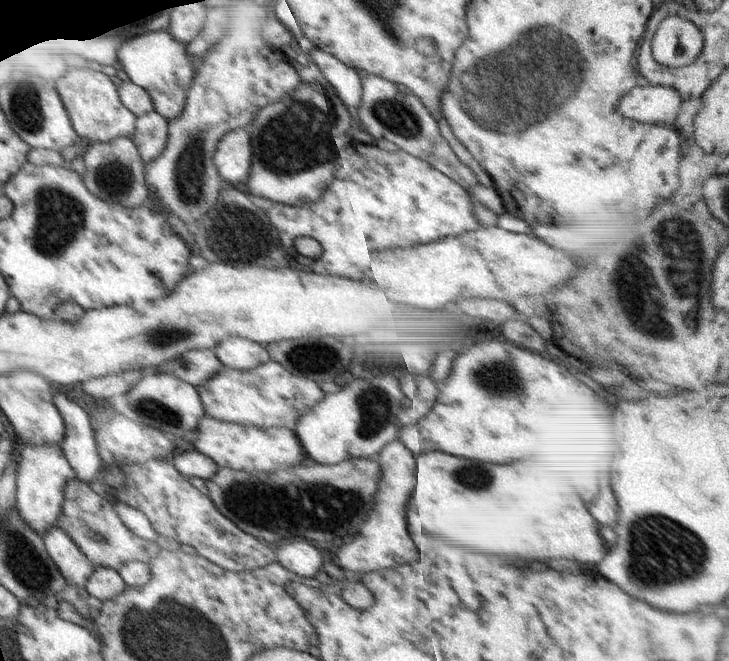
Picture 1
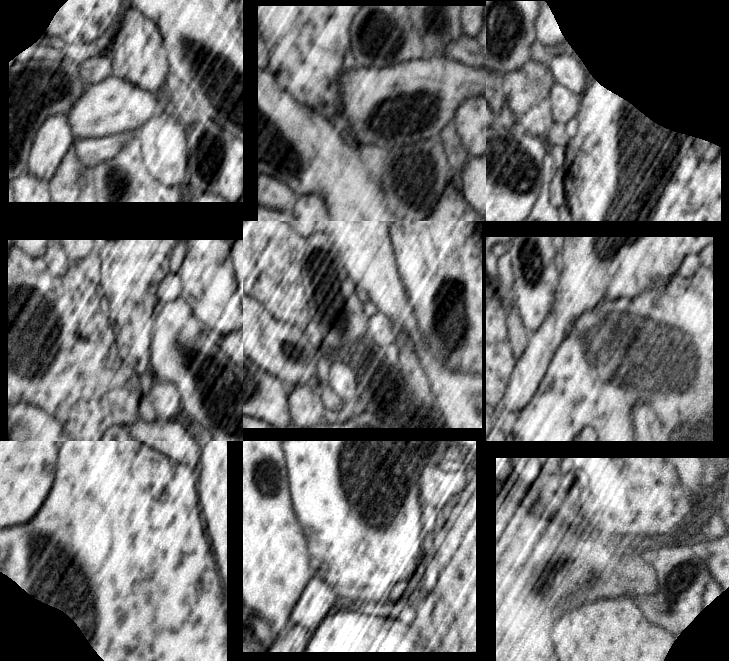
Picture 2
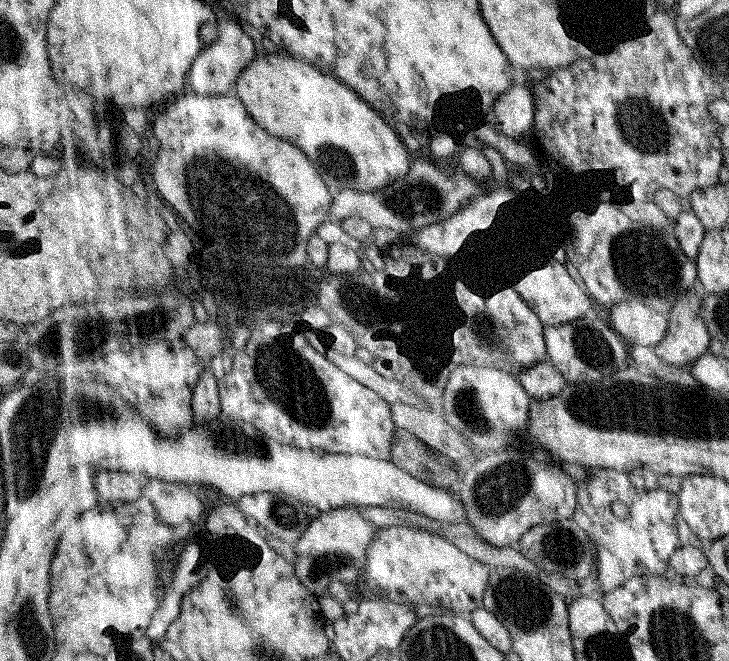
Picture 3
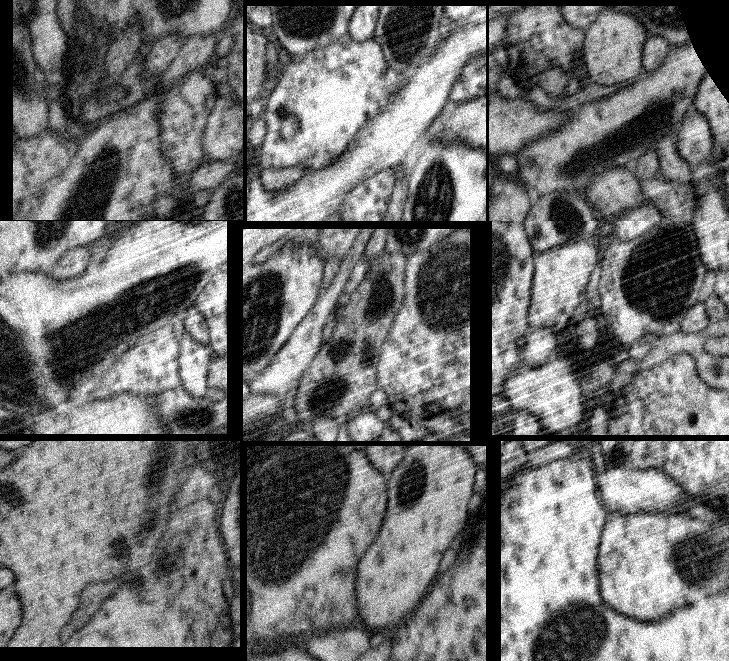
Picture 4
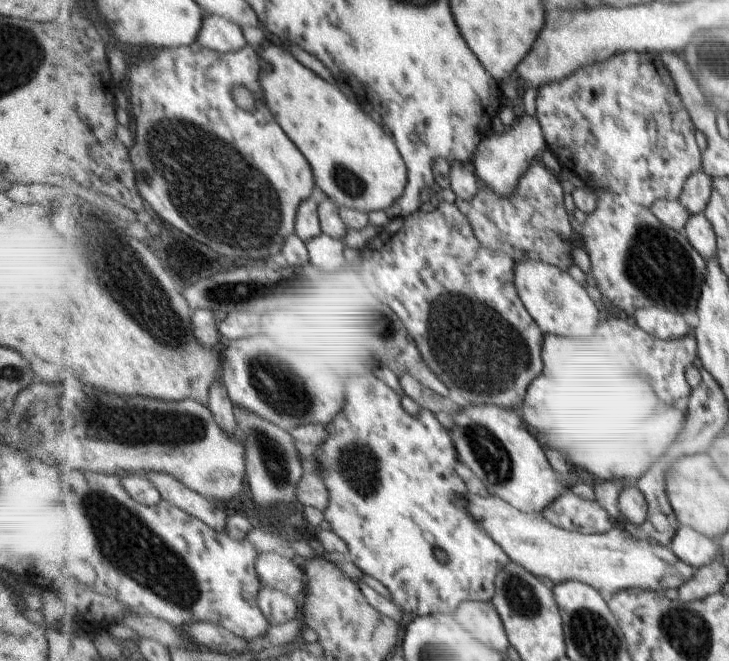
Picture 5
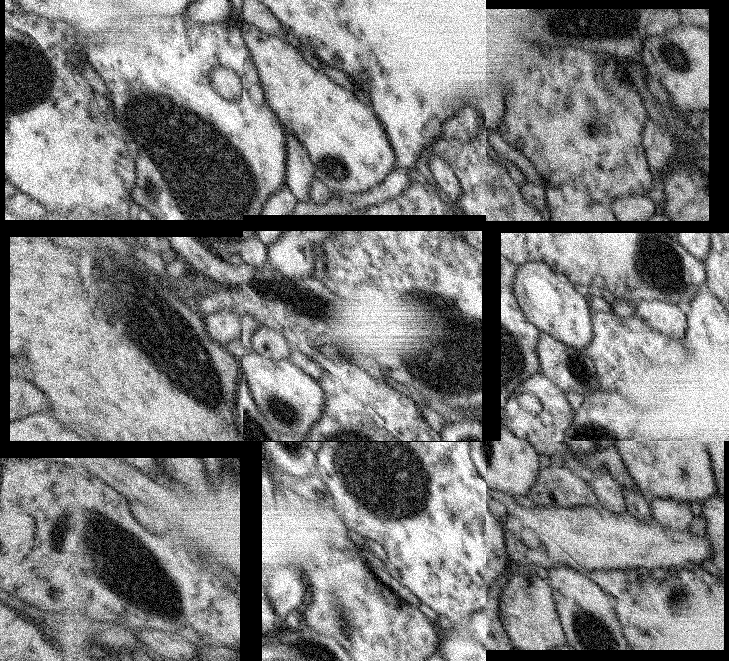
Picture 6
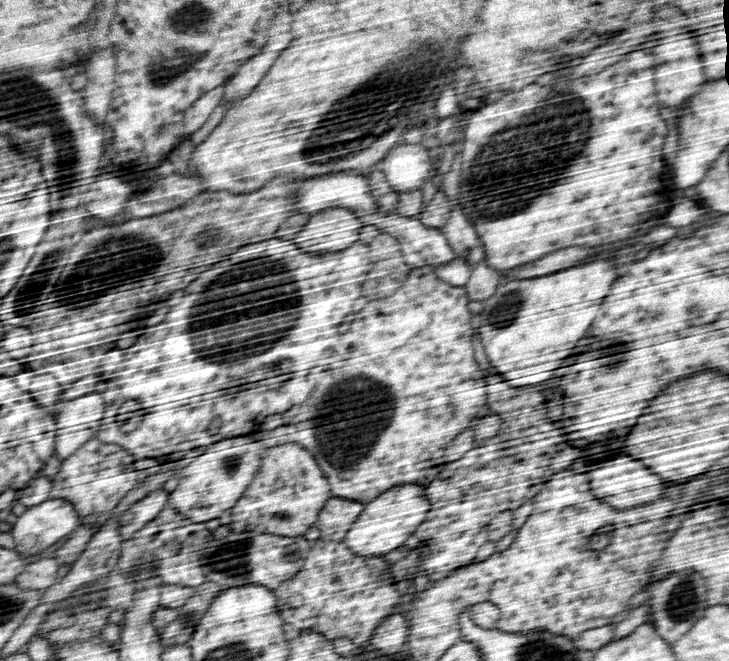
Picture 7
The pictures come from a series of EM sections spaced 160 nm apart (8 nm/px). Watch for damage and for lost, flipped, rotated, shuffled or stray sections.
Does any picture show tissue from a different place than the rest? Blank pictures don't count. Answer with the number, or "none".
none

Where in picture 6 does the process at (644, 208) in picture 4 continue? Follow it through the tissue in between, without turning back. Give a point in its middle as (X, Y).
(667, 318)

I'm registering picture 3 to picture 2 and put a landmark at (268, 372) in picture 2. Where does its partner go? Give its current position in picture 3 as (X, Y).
(399, 229)

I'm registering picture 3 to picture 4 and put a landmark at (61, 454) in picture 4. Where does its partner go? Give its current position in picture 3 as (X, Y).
(35, 318)

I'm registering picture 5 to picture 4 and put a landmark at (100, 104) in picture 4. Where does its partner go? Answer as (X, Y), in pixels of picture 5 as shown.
(197, 645)

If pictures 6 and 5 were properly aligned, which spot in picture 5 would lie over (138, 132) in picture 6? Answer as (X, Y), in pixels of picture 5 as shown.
(147, 145)

